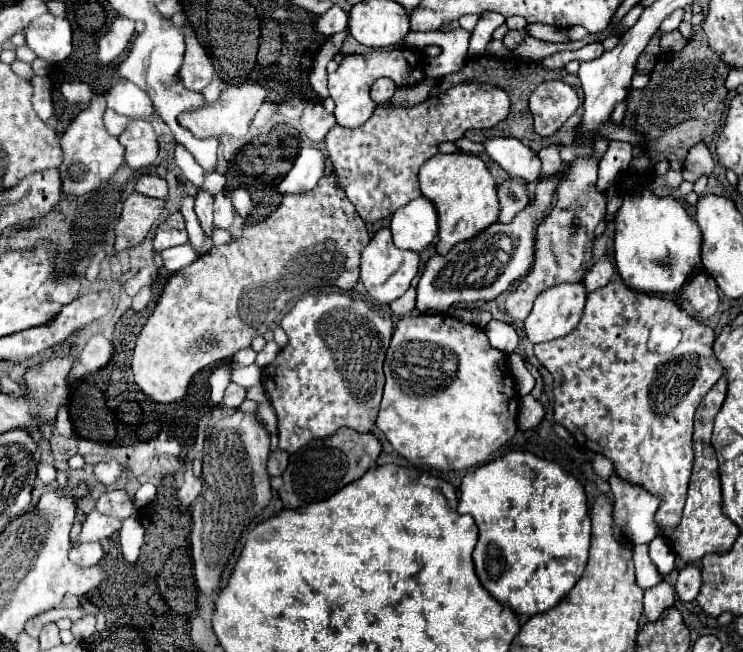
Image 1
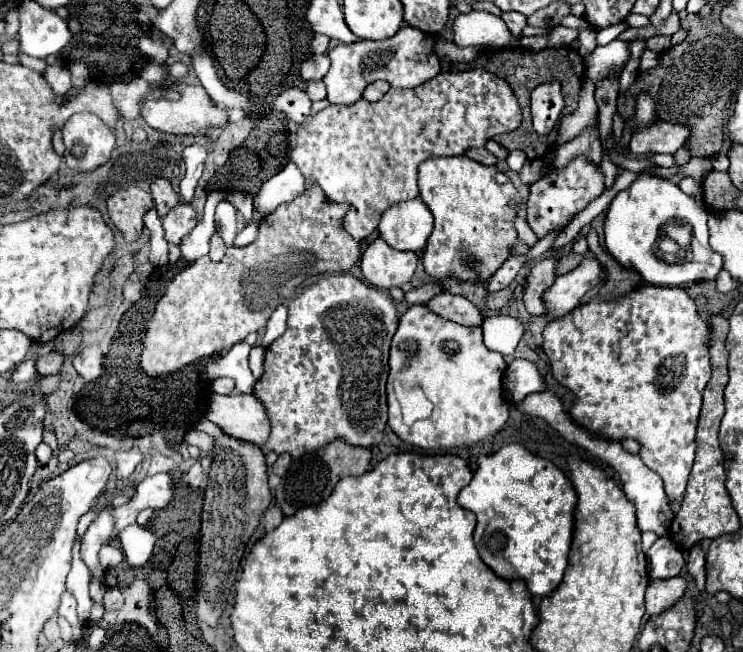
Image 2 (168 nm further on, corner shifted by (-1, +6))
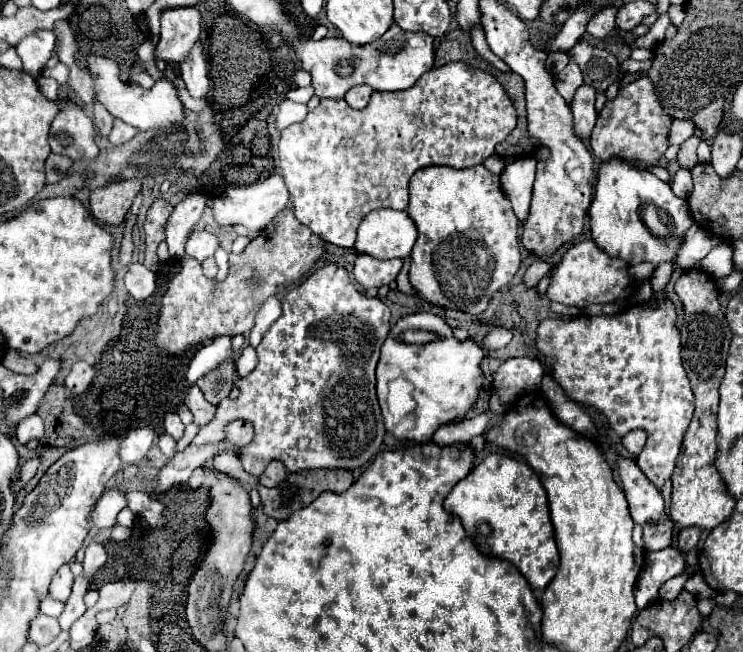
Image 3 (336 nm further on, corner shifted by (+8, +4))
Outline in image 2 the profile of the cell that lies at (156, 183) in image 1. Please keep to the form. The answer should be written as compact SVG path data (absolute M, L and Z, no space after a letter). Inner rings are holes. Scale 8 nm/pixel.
M159 178L151 184L151 194L153 194L153 202L155 202L155 208L157 208L157 214L159 218L167 216L171 212L171 208L175 208L181 198L179 194L175 194L171 182L167 178Z

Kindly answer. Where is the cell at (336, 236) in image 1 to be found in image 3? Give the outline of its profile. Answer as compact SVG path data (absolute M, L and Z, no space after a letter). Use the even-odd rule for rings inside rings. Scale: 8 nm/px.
M286 208L250 240L242 254L230 254L230 270L224 282L206 278L200 262L184 256L180 272L168 282L168 290L162 298L154 346L168 356L176 356L222 334L248 334L264 300L270 296L284 296L288 286L302 280L314 262L326 254L324 246L326 242L298 222L292 208Z

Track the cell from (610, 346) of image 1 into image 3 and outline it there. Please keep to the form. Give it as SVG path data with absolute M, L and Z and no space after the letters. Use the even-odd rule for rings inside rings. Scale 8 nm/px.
M664 298L652 304L632 306L612 316L574 316L566 320L546 318L536 330L536 350L544 356L544 366L562 386L566 396L600 408L618 436L626 436L638 428L648 434L646 446L636 458L636 464L654 486L662 488L676 468L676 458L694 412L694 394L680 358L682 342L680 330L676 328L676 306L672 300Z

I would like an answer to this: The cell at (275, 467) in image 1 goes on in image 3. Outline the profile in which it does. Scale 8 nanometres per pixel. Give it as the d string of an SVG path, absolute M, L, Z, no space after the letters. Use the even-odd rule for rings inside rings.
M272 460L268 466L266 466L266 470L264 470L264 474L260 476L260 484L262 486L276 486L276 484L280 484L284 478L286 478L286 468L284 468L284 464L280 464L278 460Z

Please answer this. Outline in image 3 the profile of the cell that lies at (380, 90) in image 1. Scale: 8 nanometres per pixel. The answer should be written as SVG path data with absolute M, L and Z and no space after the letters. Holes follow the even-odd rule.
M362 84L362 86L354 86L352 90L348 90L348 94L344 96L344 100L352 106L352 108L366 108L368 106L368 100L370 100L370 96L372 96L372 86L366 86L366 84Z

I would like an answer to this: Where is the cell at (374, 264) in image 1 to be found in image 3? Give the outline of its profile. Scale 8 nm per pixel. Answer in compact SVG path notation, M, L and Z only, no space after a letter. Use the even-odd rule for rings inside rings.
M358 254L354 262L354 278L364 290L392 284L400 274L400 270L402 270L400 258L378 260L378 258L372 258L370 254Z

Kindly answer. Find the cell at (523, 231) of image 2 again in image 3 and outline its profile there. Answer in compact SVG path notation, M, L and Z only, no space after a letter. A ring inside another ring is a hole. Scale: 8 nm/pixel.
M530 254L530 258L532 258L532 264L528 266L528 270L524 274L524 282L528 286L536 286L540 282L540 278L548 272L548 262L536 254Z

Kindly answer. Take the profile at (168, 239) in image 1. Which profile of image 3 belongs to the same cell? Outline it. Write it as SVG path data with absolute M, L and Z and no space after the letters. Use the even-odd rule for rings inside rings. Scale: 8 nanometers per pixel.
M192 194L186 196L180 204L176 204L174 212L170 214L164 234L166 234L166 244L170 248L170 256L180 260L184 256L184 242L196 222L200 220L204 210L204 196L202 194Z

